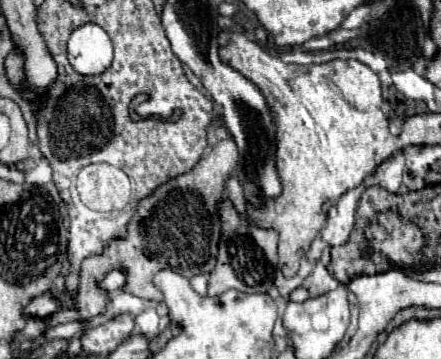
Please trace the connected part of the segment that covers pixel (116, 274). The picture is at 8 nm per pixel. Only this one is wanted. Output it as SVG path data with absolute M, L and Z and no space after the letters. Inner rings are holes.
M112 269L112 271L100 281L100 285L102 285L104 289L108 289L110 293L114 293L114 291L118 291L118 289L124 285L124 281L126 281L126 277L124 277L122 269Z

